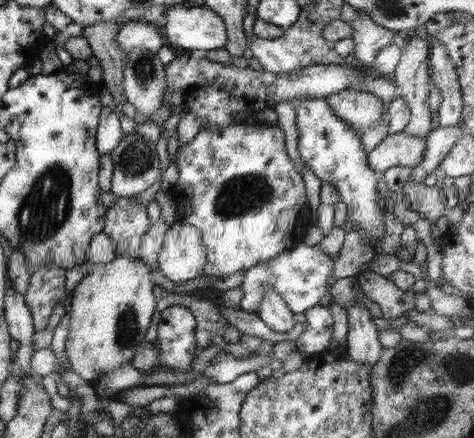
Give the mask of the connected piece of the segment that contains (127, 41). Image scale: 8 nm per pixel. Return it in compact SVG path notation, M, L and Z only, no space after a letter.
M133 21L122 28L117 34L117 43L125 52L133 48L145 48L152 52L160 50L163 44L163 22L149 23L144 21Z

